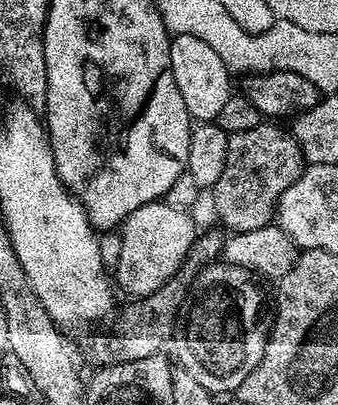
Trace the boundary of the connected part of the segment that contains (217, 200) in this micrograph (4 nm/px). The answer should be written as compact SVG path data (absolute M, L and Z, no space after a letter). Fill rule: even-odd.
M263 124L229 135L224 170L212 189L214 210L227 231L239 234L271 225L281 194L303 172L304 159L293 133L278 126Z

